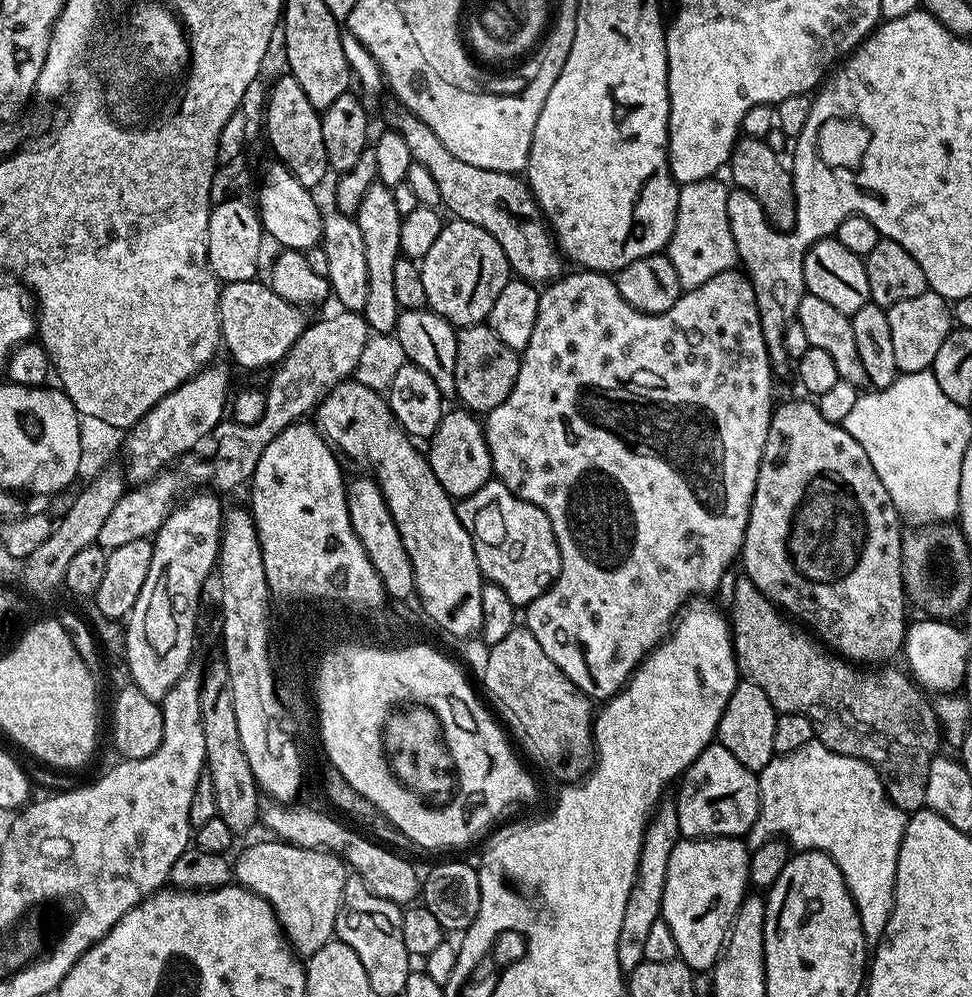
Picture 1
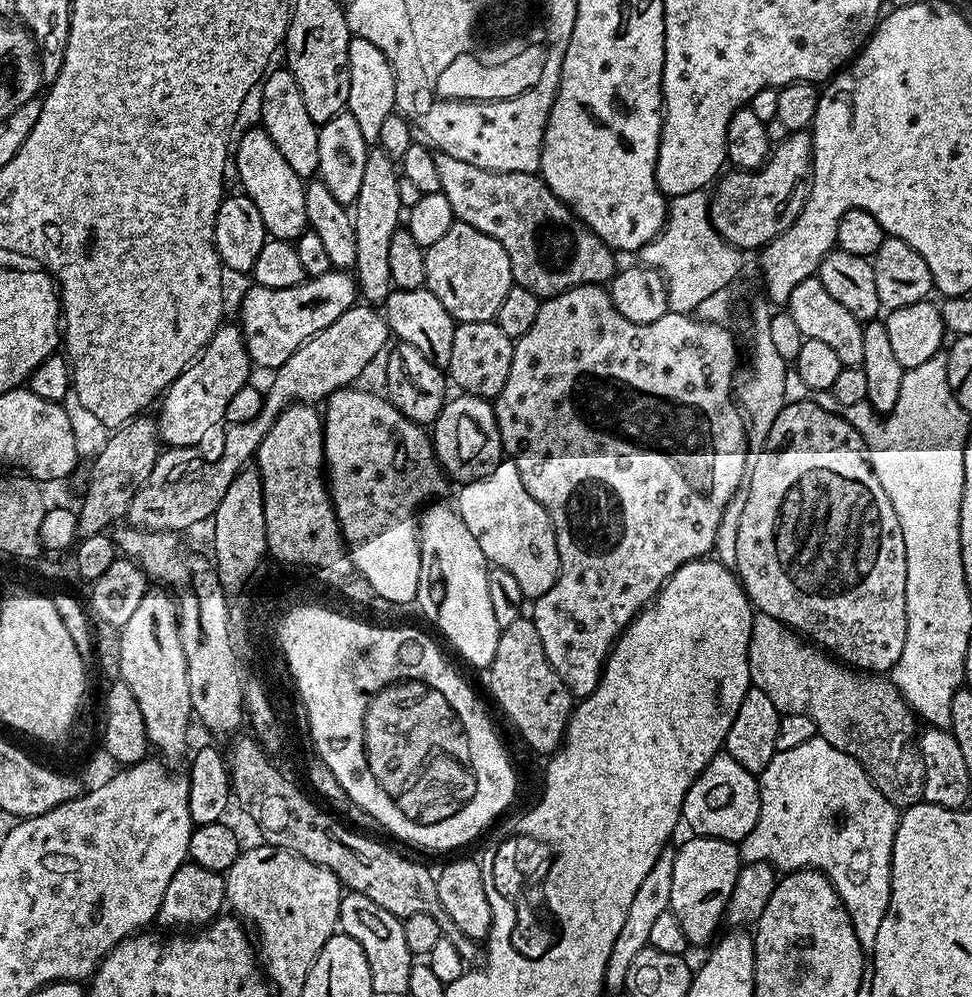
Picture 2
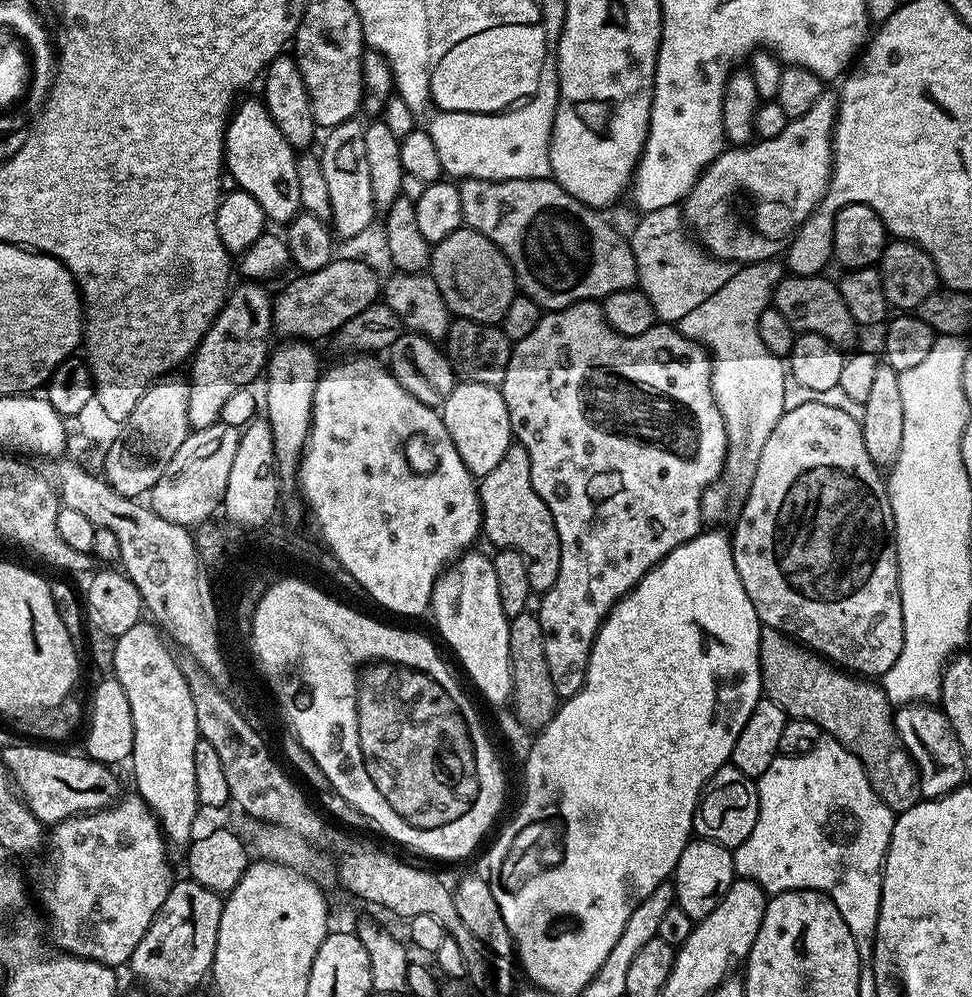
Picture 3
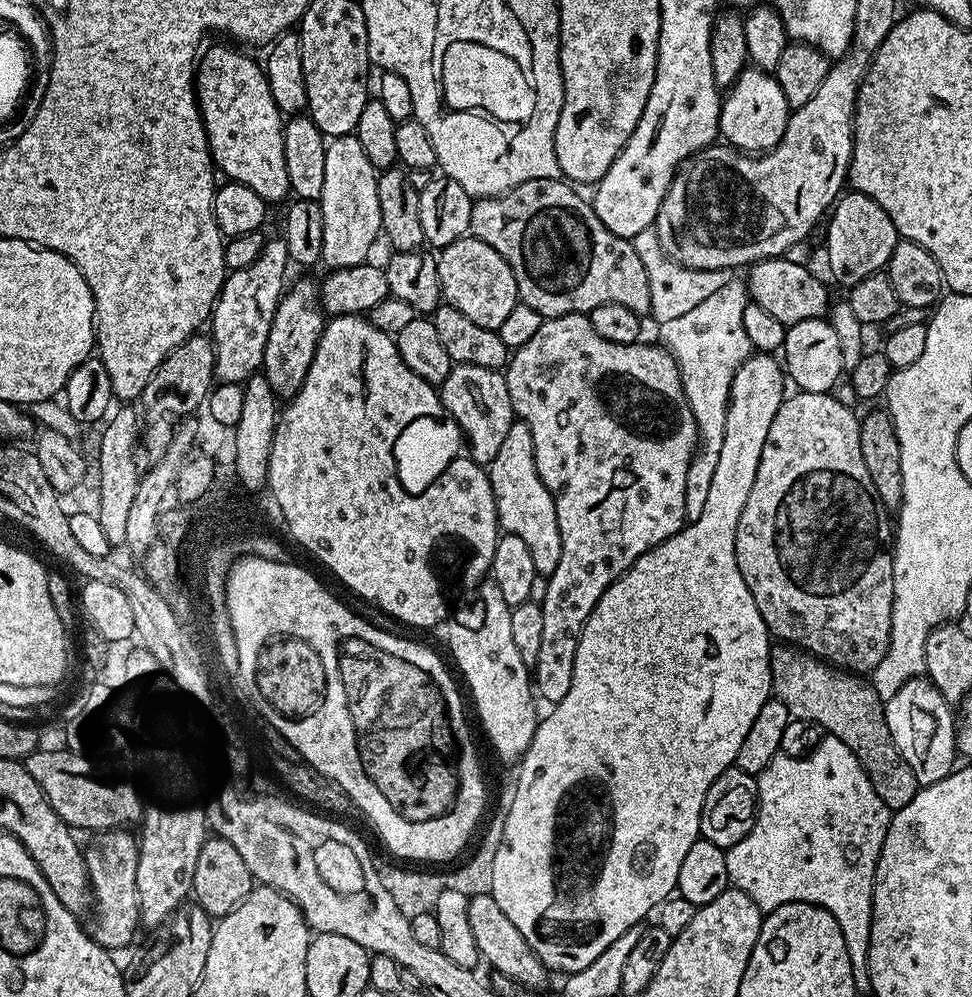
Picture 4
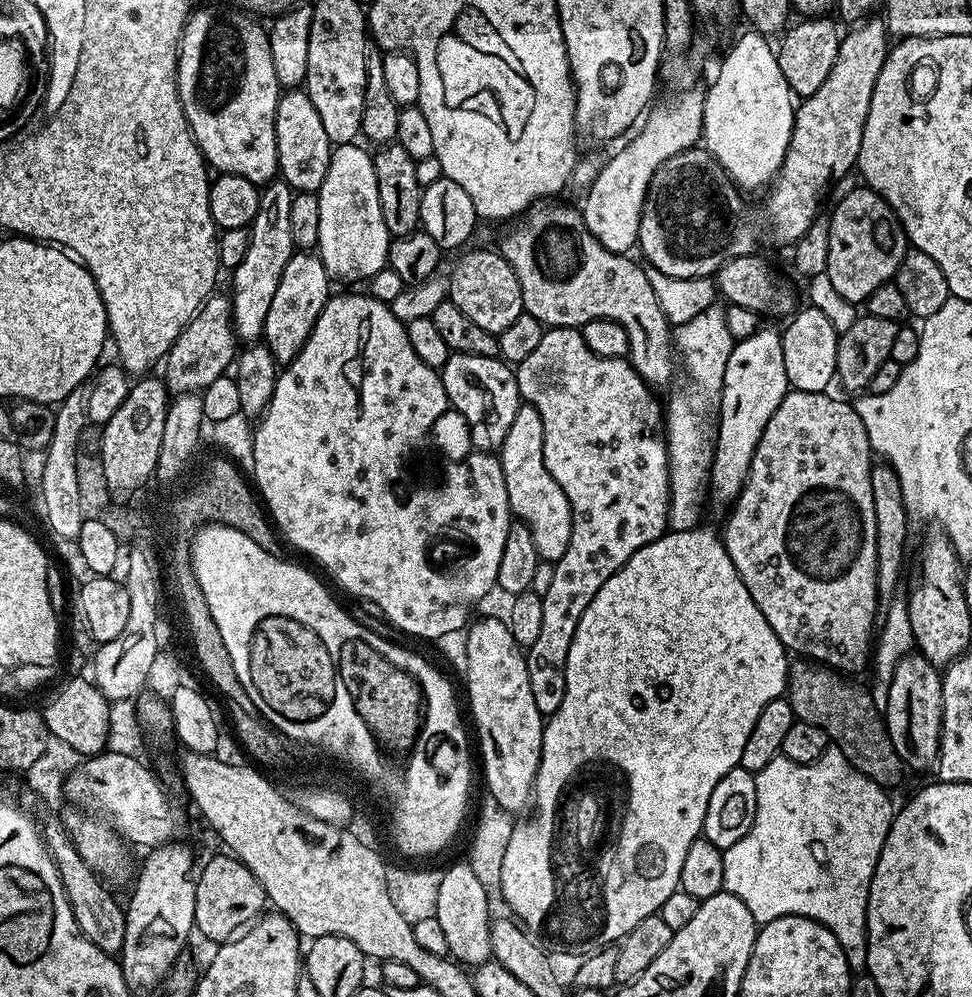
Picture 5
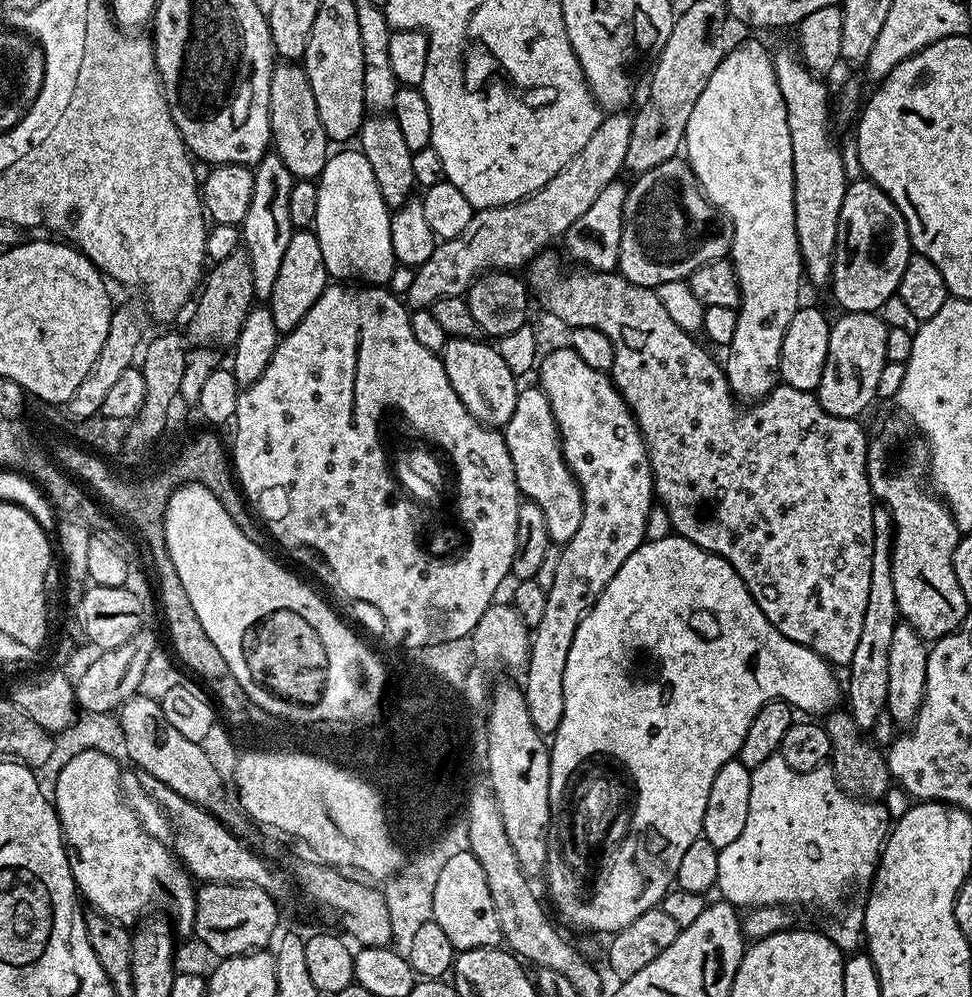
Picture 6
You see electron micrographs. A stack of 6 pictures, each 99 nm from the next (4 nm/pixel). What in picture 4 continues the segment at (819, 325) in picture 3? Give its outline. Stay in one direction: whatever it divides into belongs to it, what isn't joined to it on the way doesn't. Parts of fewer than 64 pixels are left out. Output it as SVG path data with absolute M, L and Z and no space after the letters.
M783 258L757 260L747 269L746 283L751 303L762 306L769 314L774 314L784 325L797 324L807 320L827 317L830 311L828 288L811 272L807 264L786 261Z

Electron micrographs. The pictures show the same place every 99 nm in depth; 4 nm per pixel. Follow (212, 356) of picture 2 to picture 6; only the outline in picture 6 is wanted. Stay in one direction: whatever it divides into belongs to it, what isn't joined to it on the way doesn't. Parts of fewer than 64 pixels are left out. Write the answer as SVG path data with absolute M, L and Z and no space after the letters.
M274 150L263 156L254 165L254 194L250 194L250 210L242 225L242 247L250 258L250 271L254 273L254 294L256 300L266 302L274 290L274 281L278 278L278 266L286 255L286 246L294 231L290 222L290 190L294 177L286 170L286 162Z

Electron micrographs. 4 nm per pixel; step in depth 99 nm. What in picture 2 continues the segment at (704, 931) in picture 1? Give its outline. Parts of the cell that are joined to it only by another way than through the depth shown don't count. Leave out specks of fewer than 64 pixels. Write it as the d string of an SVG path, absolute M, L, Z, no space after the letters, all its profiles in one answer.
M697 835L691 839L676 848L674 882L670 885L670 911L674 918L678 918L689 945L696 946L706 943L708 939L711 941L717 935L716 927L720 920L722 924L725 919L742 861L739 847L733 841Z

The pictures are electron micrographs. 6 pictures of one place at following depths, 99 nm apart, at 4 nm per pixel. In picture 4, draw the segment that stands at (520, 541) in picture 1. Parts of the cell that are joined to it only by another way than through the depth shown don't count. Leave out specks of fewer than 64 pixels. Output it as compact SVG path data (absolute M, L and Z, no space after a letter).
M519 418L513 419L510 430L506 430L506 438L494 454L492 463L487 465L487 487L494 494L496 513L501 529L509 536L522 538L534 557L534 566L541 577L550 577L558 570L558 558L562 558L562 538L558 530L558 514L554 506L554 498L550 490L542 482L538 474L538 466L534 458L534 434L530 434L530 426Z

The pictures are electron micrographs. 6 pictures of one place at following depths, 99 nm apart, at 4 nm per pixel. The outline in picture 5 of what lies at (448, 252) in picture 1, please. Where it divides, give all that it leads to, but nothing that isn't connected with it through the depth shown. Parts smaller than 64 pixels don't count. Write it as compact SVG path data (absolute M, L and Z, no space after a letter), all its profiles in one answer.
M480 248L477 252L462 257L453 266L448 276L448 299L477 326L482 326L482 330L490 330L497 334L506 330L506 326L510 326L514 318L525 312L518 278L510 262L506 262L506 258L496 250L487 252L486 249Z

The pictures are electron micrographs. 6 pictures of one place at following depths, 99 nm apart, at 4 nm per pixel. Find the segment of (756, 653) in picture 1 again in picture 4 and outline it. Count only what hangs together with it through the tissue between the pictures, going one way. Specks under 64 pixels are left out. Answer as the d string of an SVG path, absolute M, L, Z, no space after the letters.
M787 642L772 644L770 674L772 696L786 706L789 717L818 722L827 735L846 742L870 778L870 786L874 786L878 798L882 798L889 810L906 806L906 802L914 798L918 790L914 770L910 770L898 746L894 746L894 738L890 738L884 717L885 703L867 679L835 667Z

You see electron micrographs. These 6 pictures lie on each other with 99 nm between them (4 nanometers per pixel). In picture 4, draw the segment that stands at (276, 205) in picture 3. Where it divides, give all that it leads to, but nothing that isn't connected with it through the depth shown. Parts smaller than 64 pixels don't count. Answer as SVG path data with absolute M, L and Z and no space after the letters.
M228 44L205 47L194 72L194 91L208 135L208 151L212 153L212 163L219 171L221 168L228 175L225 177L229 181L250 186L250 190L254 190L254 194L258 194L269 205L276 204L279 200L287 201L292 187L290 174L286 174L285 121L282 113L274 102L274 94L270 94L268 79L258 60L244 52L235 52L231 48L233 45Z

